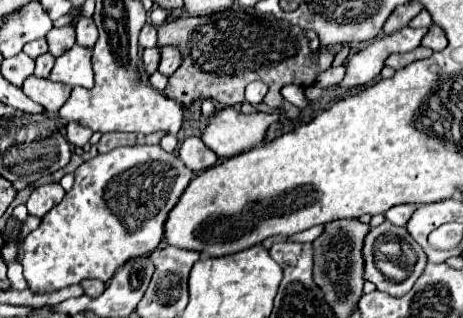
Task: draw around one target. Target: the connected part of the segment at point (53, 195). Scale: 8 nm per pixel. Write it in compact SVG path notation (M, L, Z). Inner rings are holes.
M47 183L47 185L41 185L37 189L33 189L33 193L29 195L27 199L27 209L29 209L29 215L37 215L37 217L43 217L49 207L55 207L55 203L59 203L63 199L65 191L59 183Z

